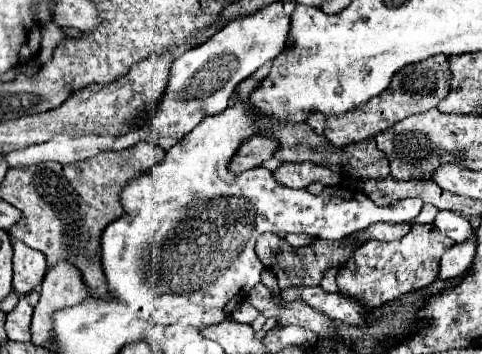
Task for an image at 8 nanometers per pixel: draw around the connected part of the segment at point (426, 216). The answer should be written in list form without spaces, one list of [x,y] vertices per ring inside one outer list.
[[[425,203],[422,207],[421,213],[412,222],[406,224],[411,228],[415,223],[433,223],[438,212],[439,210],[434,205]]]

